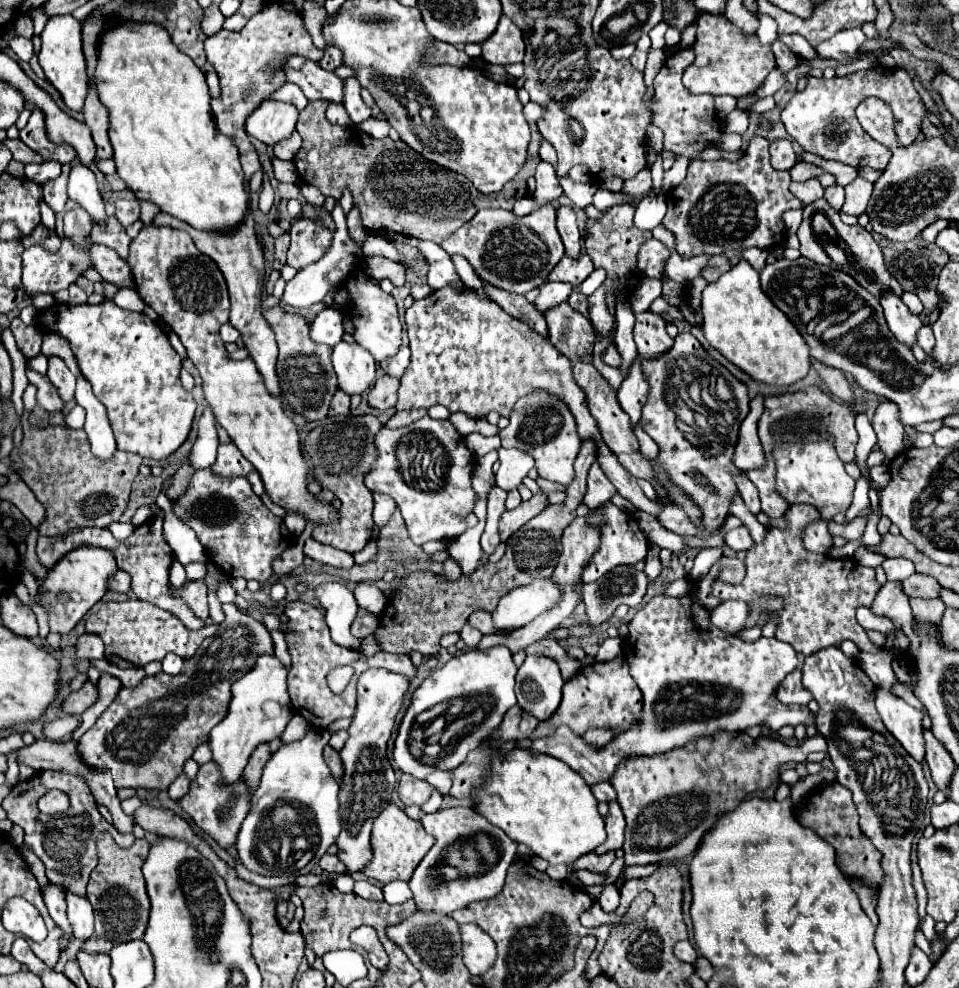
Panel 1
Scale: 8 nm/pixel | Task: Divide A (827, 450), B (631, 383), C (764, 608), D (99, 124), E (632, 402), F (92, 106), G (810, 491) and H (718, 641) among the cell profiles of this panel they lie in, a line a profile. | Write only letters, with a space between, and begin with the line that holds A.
A G
B E
C
D F
H

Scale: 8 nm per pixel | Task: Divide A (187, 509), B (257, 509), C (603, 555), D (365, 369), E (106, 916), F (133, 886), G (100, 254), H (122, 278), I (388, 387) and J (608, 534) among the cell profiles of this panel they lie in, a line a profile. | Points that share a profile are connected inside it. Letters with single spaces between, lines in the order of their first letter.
A B
C J
D
E F
G H
I

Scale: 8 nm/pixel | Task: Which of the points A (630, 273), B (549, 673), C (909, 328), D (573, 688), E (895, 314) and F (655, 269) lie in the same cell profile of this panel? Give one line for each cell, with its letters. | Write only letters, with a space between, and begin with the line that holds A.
A
B
C E
D
F

